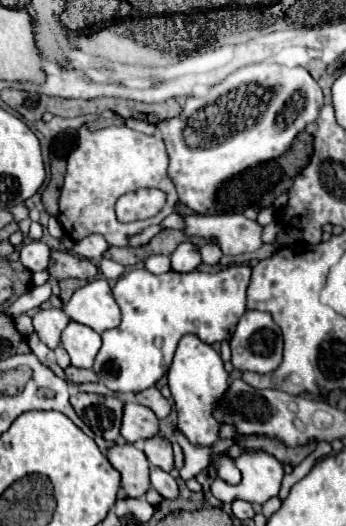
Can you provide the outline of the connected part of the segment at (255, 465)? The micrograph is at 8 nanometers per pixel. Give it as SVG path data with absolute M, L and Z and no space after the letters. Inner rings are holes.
M264 451L242 455L236 459L236 467L242 471L242 481L238 485L228 485L220 479L214 479L210 491L216 499L220 499L222 503L246 499L254 505L262 505L270 497L278 495L284 469L274 455Z

